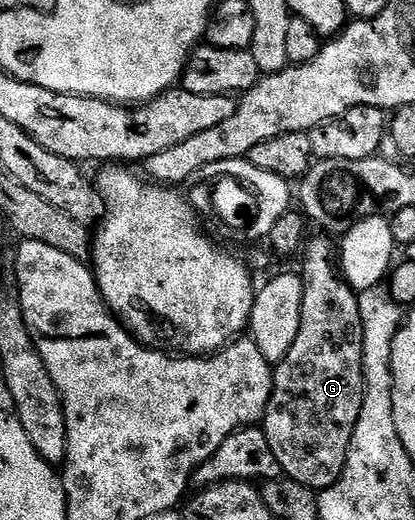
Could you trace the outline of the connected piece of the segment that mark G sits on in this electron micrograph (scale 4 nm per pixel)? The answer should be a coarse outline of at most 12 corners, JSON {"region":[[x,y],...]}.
{"region":[[303,249],[298,338],[262,427],[281,473],[329,488],[364,397],[360,297]]}

